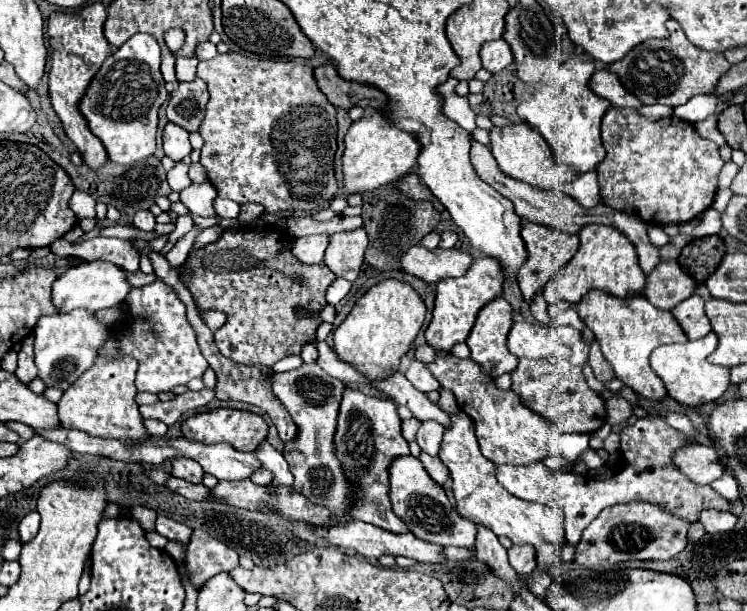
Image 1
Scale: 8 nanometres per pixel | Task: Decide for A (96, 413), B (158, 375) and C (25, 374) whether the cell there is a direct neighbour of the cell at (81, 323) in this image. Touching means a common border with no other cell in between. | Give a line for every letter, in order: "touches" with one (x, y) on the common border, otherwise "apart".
A: touches (81, 373)
B: touches (105, 341)
C: touches (34, 355)

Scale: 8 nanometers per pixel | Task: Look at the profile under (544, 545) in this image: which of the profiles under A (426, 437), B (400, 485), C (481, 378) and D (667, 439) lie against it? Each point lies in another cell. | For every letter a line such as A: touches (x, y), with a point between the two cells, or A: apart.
A: touches (441, 442)
B: touches (464, 518)
C: touches (477, 439)
D: touches (532, 501)

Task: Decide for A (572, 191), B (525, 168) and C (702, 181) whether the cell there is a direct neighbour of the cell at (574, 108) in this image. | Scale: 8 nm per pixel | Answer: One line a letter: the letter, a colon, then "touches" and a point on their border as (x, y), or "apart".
A: touches (586, 172)
B: touches (549, 148)
C: touches (602, 140)

